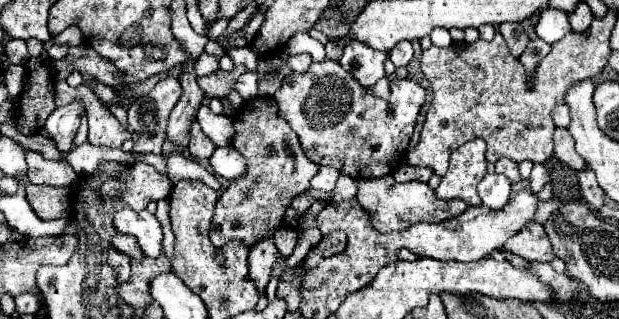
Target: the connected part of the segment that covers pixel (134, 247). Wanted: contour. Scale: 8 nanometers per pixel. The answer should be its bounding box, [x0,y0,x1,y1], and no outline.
[112,233,143,260]

